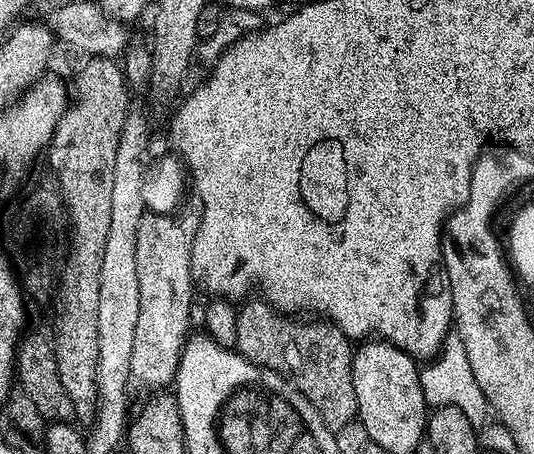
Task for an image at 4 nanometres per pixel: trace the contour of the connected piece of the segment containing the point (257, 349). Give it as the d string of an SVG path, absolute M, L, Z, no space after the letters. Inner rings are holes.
M250 298L238 308L236 350L253 364L287 377L294 388L300 390L308 402L312 402L322 421L331 430L357 417L356 386L352 386L352 340L332 321L325 318L295 318L279 312L273 304L261 298Z

